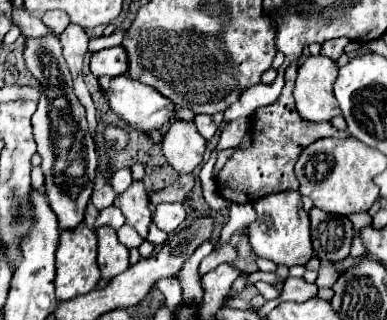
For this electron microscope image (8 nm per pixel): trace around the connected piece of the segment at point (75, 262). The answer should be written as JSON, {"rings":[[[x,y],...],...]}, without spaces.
{"rings":[[[86,222],[78,224],[72,230],[60,230],[58,248],[56,248],[56,298],[60,302],[70,300],[74,296],[86,294],[96,288],[100,280],[100,270],[96,264],[96,232],[86,226]]]}

